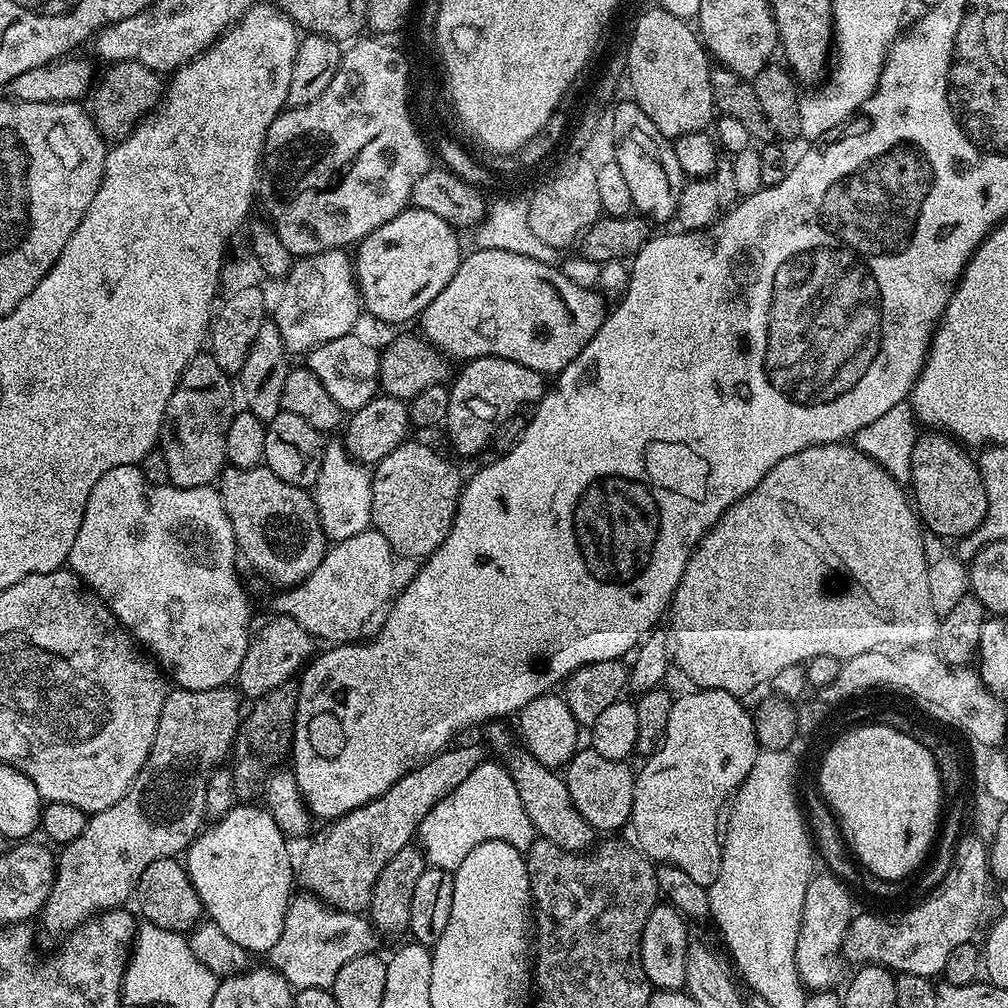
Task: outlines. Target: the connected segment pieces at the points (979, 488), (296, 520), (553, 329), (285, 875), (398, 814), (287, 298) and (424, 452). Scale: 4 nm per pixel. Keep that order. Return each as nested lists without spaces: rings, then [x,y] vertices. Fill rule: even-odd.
[[[932,430],[913,446],[910,496],[923,527],[936,536],[963,538],[986,518],[988,499],[980,465],[968,457],[969,449],[947,434]]]
[[[228,466],[219,474],[218,491],[226,514],[230,518],[230,526],[236,535],[236,547],[243,563],[245,560],[254,571],[261,572],[270,583],[281,584],[279,587],[284,590],[290,589],[307,579],[322,562],[326,551],[326,537],[309,489],[290,486],[290,482],[282,482],[282,478],[278,478],[278,474],[274,474],[266,466],[255,468]]]
[[[479,247],[473,251],[461,259],[454,278],[450,278],[442,294],[424,308],[418,320],[424,327],[424,339],[445,356],[457,356],[460,362],[477,360],[480,356],[501,356],[541,374],[563,372],[604,324],[606,308],[599,291],[576,285],[559,267],[521,253]]]
[[[252,802],[237,803],[213,823],[216,824],[213,828],[205,827],[186,849],[186,867],[190,882],[204,903],[207,919],[245,952],[267,954],[278,942],[278,934],[282,934],[288,906],[294,896],[294,860],[292,864],[292,856],[288,853],[289,841],[278,822],[274,822],[267,807],[255,808],[254,805]]]
[[[464,744],[461,748],[456,748],[457,746],[445,748],[437,756],[431,756],[411,772],[407,772],[390,790],[386,790],[386,794],[339,817],[329,827],[333,828],[325,834],[324,840],[318,841],[305,854],[301,864],[299,861],[299,887],[301,884],[304,887],[301,889],[307,890],[316,899],[338,912],[363,913],[372,903],[374,882],[378,882],[378,874],[382,874],[382,866],[386,866],[386,862],[390,862],[390,858],[394,858],[394,854],[398,854],[398,850],[413,843],[414,837],[419,833],[420,823],[426,818],[426,814],[430,814],[430,810],[434,810],[434,806],[438,806],[438,802],[442,802],[442,798],[446,798],[451,792],[458,790],[458,786],[462,786],[462,782],[466,782],[466,778],[470,778],[470,774],[474,774],[474,770],[478,770],[478,766],[485,763],[485,745],[481,744]]]
[[[331,248],[313,256],[301,256],[293,263],[287,276],[282,280],[284,289],[280,292],[280,301],[276,304],[274,323],[282,334],[282,342],[289,353],[307,354],[319,344],[342,338],[353,331],[356,319],[362,316],[362,301],[356,282],[354,260],[343,248]]]
[[[405,442],[386,454],[372,472],[372,522],[397,557],[427,558],[450,534],[460,501],[462,476],[444,456],[424,444]]]

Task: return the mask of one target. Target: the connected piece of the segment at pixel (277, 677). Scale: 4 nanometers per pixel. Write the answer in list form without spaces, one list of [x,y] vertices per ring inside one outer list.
[[[277,614],[271,618],[273,620],[257,636],[255,633],[249,639],[245,658],[243,658],[241,668],[237,670],[234,677],[235,687],[241,697],[252,702],[259,699],[260,696],[268,695],[275,687],[291,681],[305,667],[309,657],[313,655],[314,637],[298,622],[288,616]]]

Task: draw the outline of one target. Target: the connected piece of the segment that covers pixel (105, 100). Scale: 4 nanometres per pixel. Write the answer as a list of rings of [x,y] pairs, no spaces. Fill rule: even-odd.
[[[121,60],[105,68],[108,69],[105,70],[104,77],[95,81],[90,92],[90,115],[105,141],[119,142],[129,136],[137,124],[159,105],[162,99],[162,80],[157,73],[136,60]]]

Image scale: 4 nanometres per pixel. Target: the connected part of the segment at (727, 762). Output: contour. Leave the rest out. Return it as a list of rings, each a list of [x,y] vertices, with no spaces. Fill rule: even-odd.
[[[702,688],[691,691],[686,693],[685,696],[677,695],[673,699],[670,718],[666,722],[666,730],[662,733],[662,739],[659,741],[658,747],[645,759],[649,760],[641,768],[638,768],[636,772],[634,806],[632,807],[630,828],[636,831],[637,841],[635,840],[635,843],[649,860],[661,864],[672,864],[678,870],[682,870],[683,873],[694,878],[694,881],[698,882],[699,886],[707,889],[714,882],[714,878],[718,878],[718,870],[722,866],[722,813],[725,811],[730,797],[740,787],[742,781],[748,777],[749,770],[754,766],[758,745],[756,743],[756,731],[752,721],[752,712],[740,705],[743,704],[741,697],[723,692],[721,688]]]

